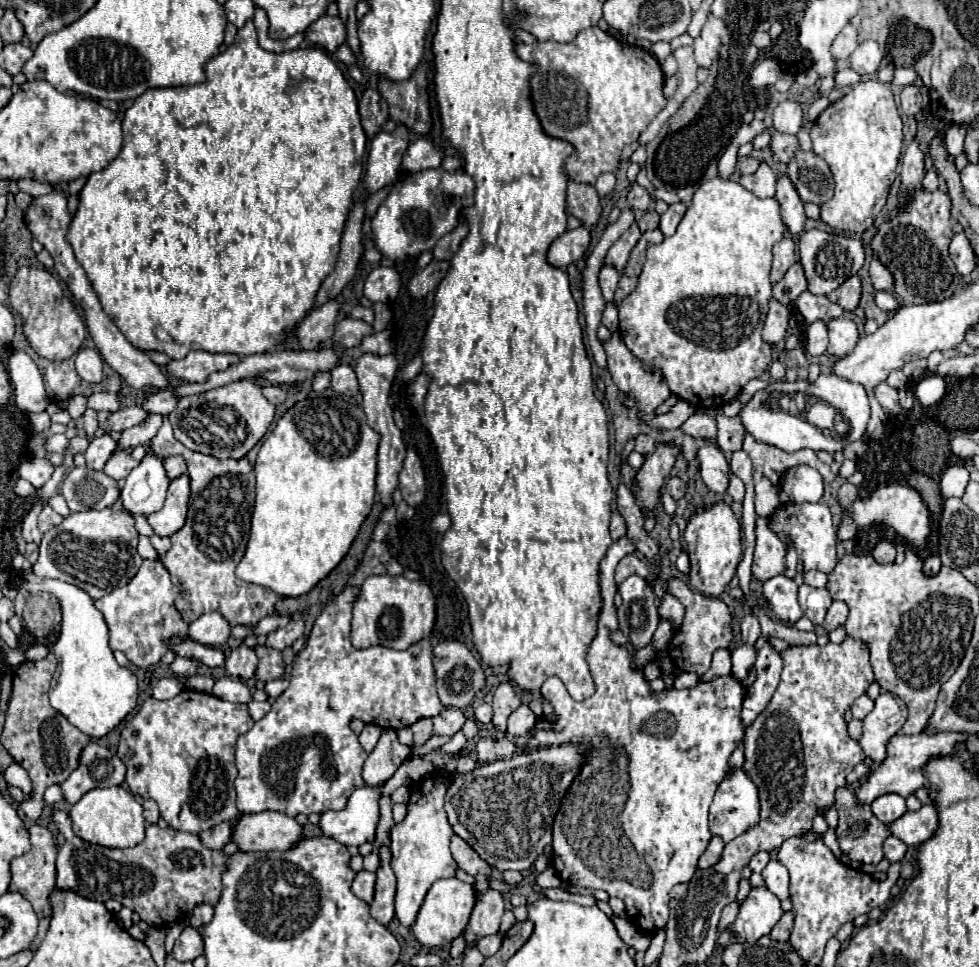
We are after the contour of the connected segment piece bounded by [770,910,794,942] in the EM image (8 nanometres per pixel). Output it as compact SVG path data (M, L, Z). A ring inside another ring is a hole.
M784 912L784 916L778 920L776 928L772 928L770 936L774 940L780 940L780 942L786 942L790 938L790 932L792 932L792 924L794 924L794 912Z

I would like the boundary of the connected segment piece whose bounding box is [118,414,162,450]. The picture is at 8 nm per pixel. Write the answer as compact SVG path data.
M150 414L144 424L124 430L122 438L118 440L118 450L130 450L130 448L136 448L140 444L146 446L148 440L152 440L152 436L158 432L160 424L162 424L162 416L160 414Z

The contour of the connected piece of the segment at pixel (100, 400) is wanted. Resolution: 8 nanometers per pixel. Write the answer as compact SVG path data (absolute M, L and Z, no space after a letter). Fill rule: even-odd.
M98 392L87 398L87 407L92 410L110 410L116 412L118 410L118 394L108 394L108 392Z

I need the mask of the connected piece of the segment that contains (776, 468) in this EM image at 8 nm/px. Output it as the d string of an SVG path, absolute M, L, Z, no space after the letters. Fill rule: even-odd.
M746 434L746 438L744 438L744 450L746 450L746 454L752 458L752 464L754 464L756 514L758 514L758 516L762 516L762 518L770 516L770 514L772 514L772 512L780 506L780 498L778 498L778 484L780 484L780 476L782 476L788 468L798 466L798 464L808 464L808 466L814 466L816 470L820 470L820 474L822 474L822 478L824 478L824 482L826 482L826 484L830 484L830 482L836 478L836 474L830 470L830 466L822 464L822 462L818 460L816 452L812 452L812 450L798 450L798 452L788 454L788 452L784 452L784 450L776 448L776 446L756 442L750 434Z

